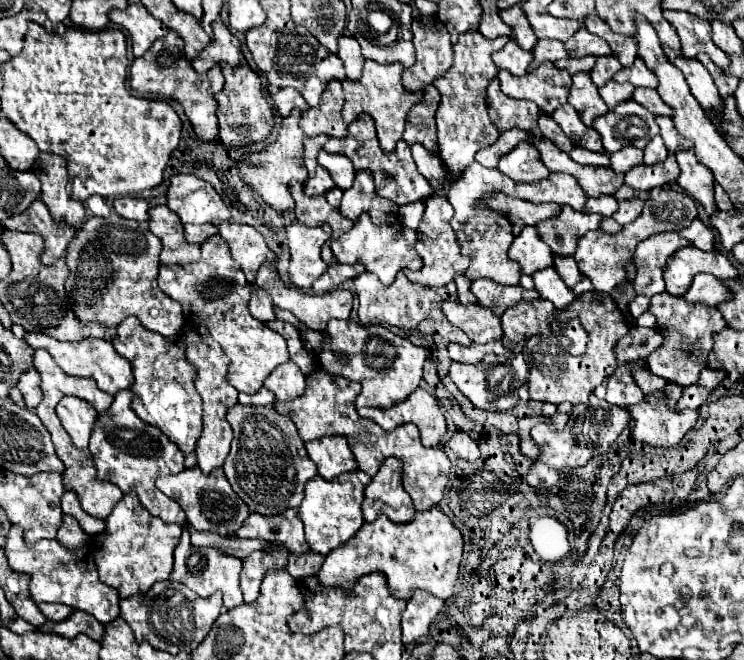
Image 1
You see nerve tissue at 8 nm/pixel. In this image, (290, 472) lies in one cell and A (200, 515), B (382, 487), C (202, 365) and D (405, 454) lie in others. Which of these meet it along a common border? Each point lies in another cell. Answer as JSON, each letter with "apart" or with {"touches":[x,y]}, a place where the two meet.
{"A":{"touches":[234,491]},"B":"apart","C":{"touches":[232,432]},"D":{"touches":[291,421]}}

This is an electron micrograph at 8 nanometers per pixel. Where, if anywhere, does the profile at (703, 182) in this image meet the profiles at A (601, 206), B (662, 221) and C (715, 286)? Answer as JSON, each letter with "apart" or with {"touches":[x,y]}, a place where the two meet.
{"A":"apart","B":{"touches":[687,194]},"C":"apart"}

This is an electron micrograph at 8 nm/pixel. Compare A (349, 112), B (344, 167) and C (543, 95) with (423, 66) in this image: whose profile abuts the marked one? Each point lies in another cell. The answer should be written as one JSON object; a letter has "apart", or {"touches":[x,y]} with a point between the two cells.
{"A":{"touches":[404,87]},"B":"apart","C":"apart"}

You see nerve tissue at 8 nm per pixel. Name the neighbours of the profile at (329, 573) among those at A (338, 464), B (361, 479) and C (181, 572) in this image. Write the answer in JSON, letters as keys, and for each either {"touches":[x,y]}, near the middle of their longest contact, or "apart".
{"A":"apart","B":{"touches":[347,541]},"C":"apart"}

